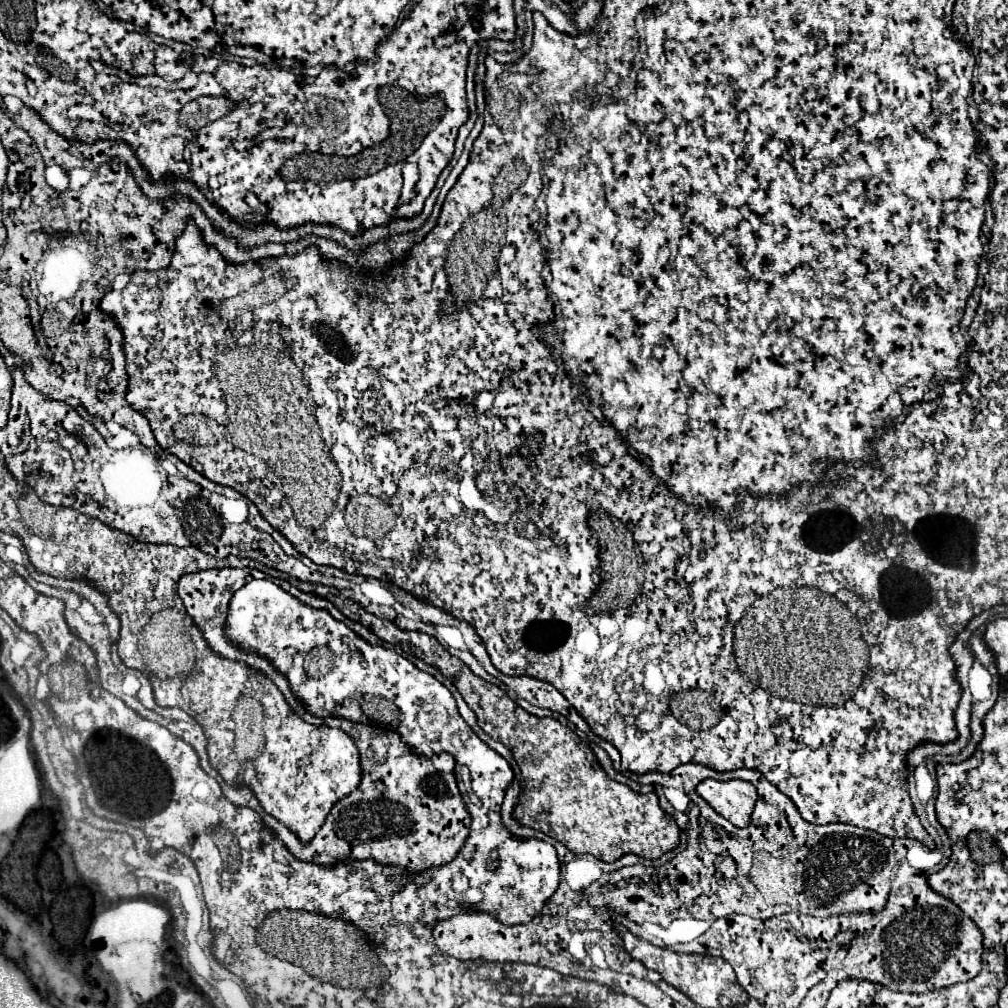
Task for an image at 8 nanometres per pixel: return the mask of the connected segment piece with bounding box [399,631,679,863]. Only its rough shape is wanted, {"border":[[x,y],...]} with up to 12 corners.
{"border":[[427,633],[399,647],[451,679],[511,749],[521,825],[607,863],[657,859],[677,825],[591,747],[529,715]]}

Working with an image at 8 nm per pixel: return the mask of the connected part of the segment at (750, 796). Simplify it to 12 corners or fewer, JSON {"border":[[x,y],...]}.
{"border":[[747,781],[696,787],[721,817],[747,827],[757,791]]}

